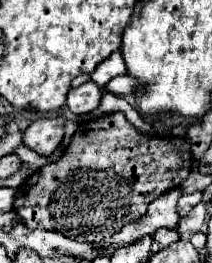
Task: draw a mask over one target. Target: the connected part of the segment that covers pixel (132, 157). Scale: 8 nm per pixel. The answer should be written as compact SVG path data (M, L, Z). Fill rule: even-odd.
M122 113L98 119L80 123L60 161L44 165L26 179L28 185L24 181L18 187L16 213L28 229L50 229L76 241L98 243L118 233L126 223L144 217L154 199L180 187L190 175L192 153L188 139L136 133L136 127ZM98 119L102 119L102 135L96 129Z

